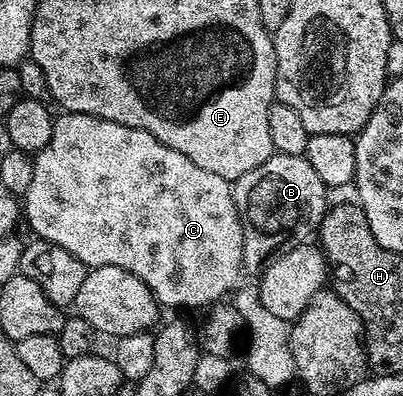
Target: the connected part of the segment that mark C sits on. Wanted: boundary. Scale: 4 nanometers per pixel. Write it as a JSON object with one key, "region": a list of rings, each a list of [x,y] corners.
{"region":[[[73,113],[55,118],[52,141],[33,160],[32,185],[24,196],[25,222],[30,222],[37,238],[68,249],[86,268],[119,267],[140,277],[163,308],[206,309],[239,286],[244,237],[231,180],[200,169],[196,161],[164,145],[152,133]]]}

